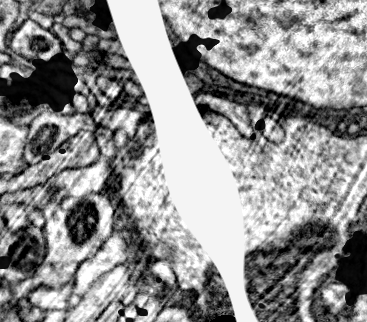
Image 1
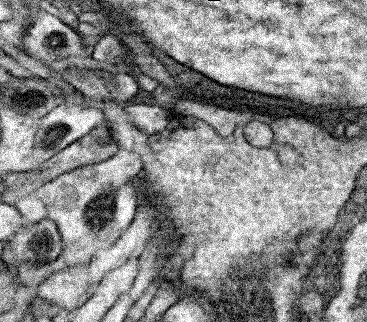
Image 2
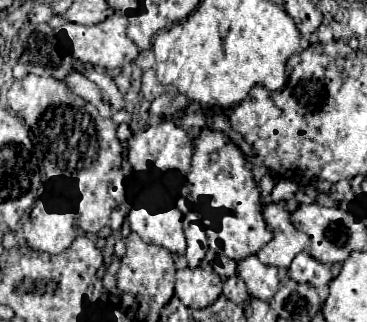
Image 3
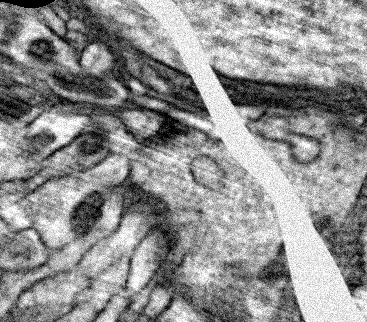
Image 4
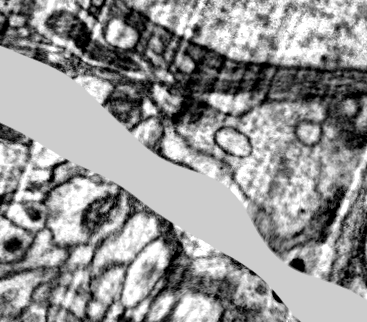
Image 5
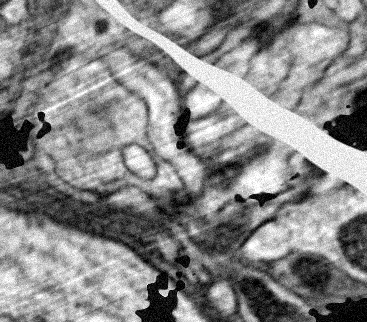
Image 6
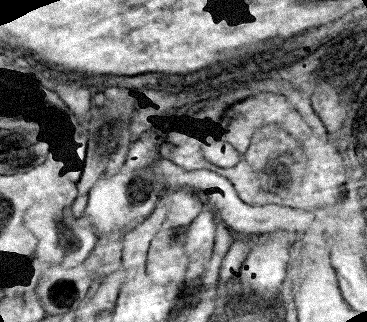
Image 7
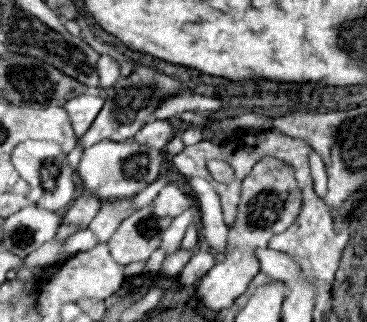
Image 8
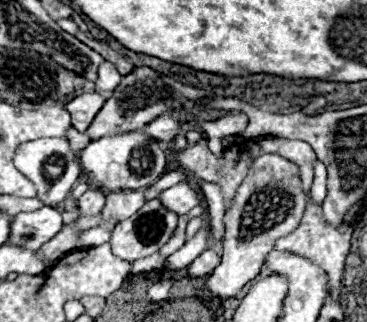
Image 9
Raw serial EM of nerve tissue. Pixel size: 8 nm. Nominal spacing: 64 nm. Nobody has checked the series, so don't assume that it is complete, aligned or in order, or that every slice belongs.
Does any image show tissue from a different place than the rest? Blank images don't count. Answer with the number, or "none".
3

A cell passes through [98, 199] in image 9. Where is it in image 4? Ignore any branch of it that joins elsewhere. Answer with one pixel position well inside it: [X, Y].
[26, 253]

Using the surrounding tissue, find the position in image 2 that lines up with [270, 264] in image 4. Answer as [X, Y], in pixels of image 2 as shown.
[289, 254]

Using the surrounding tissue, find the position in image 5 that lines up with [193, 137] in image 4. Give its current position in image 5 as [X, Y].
[216, 111]

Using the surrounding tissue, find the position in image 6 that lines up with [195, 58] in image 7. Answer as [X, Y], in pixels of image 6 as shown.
[108, 252]

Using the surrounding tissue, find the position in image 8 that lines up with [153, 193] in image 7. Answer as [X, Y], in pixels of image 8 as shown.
[143, 178]

